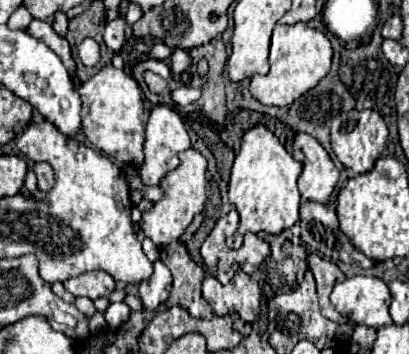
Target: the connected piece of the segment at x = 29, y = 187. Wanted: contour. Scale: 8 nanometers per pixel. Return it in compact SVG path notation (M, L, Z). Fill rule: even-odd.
M29 170L27 172L27 176L25 176L25 190L31 194L31 196L37 198L38 200L44 200L46 197L46 193L41 192L39 188L37 188L37 178L35 178L35 172L33 170Z

